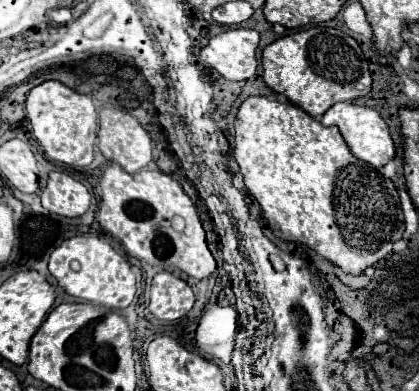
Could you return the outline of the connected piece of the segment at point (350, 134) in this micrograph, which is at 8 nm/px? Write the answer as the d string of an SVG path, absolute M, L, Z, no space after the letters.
M338 102L320 118L320 122L324 126L338 126L340 134L348 142L352 154L358 160L372 164L374 168L382 168L394 158L396 148L394 148L390 130L388 130L386 122L380 118L380 114L372 108L368 108L368 106L358 106L358 104L352 104L352 102Z

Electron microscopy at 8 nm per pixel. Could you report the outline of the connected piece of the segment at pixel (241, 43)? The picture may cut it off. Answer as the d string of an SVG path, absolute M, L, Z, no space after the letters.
M250 28L226 30L210 38L200 50L200 60L212 66L220 76L230 82L248 80L256 72L256 48L258 32Z

